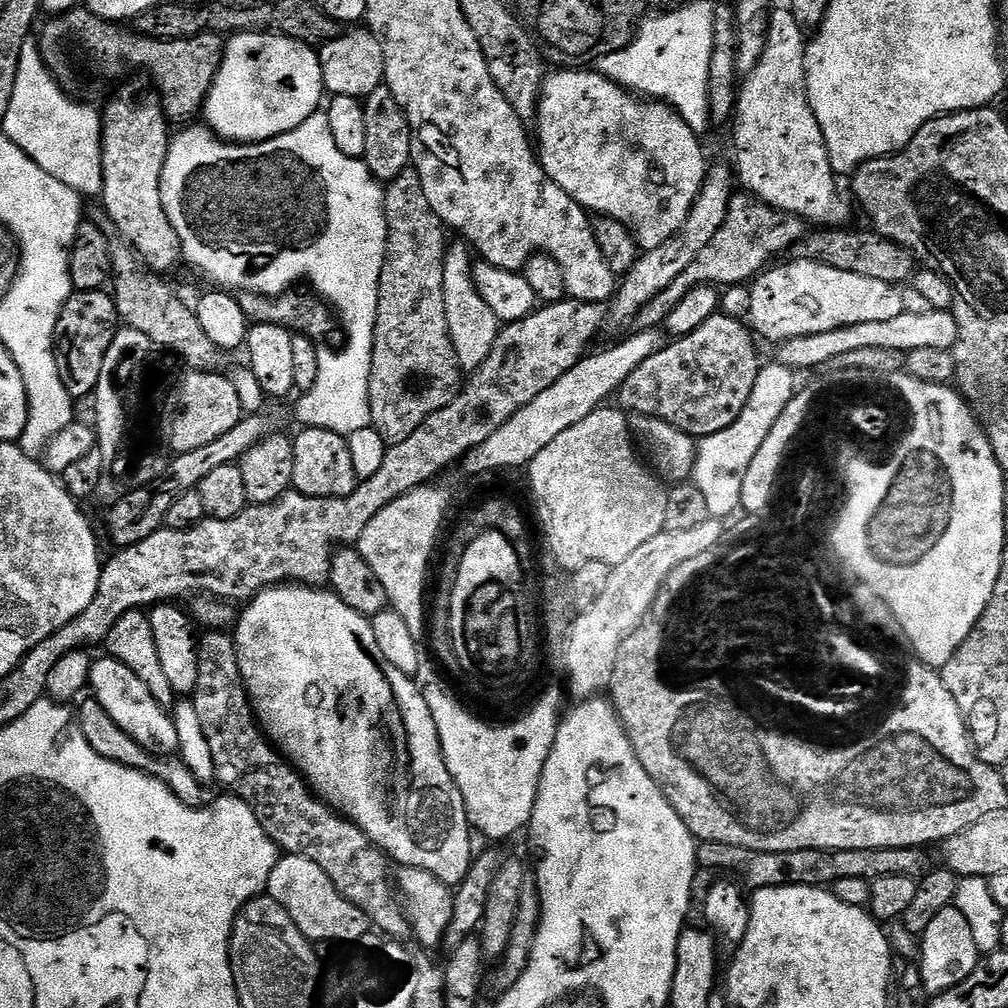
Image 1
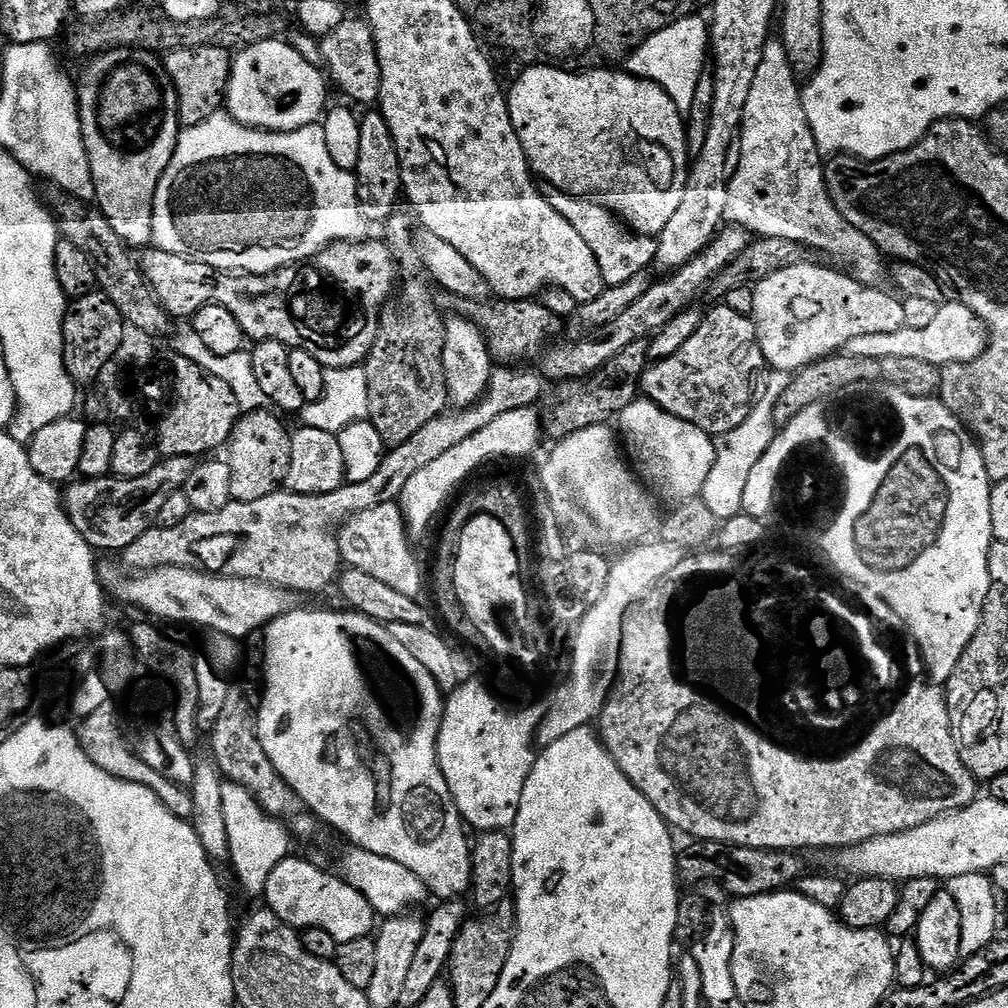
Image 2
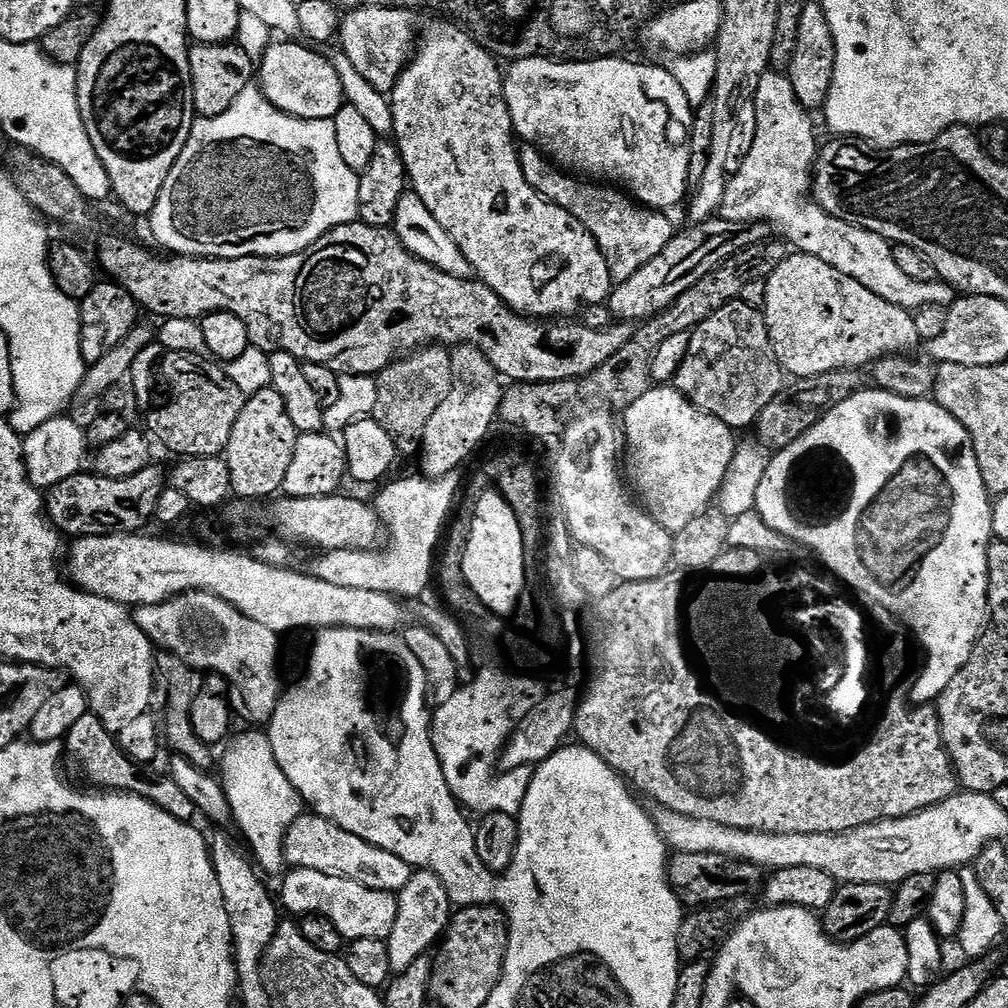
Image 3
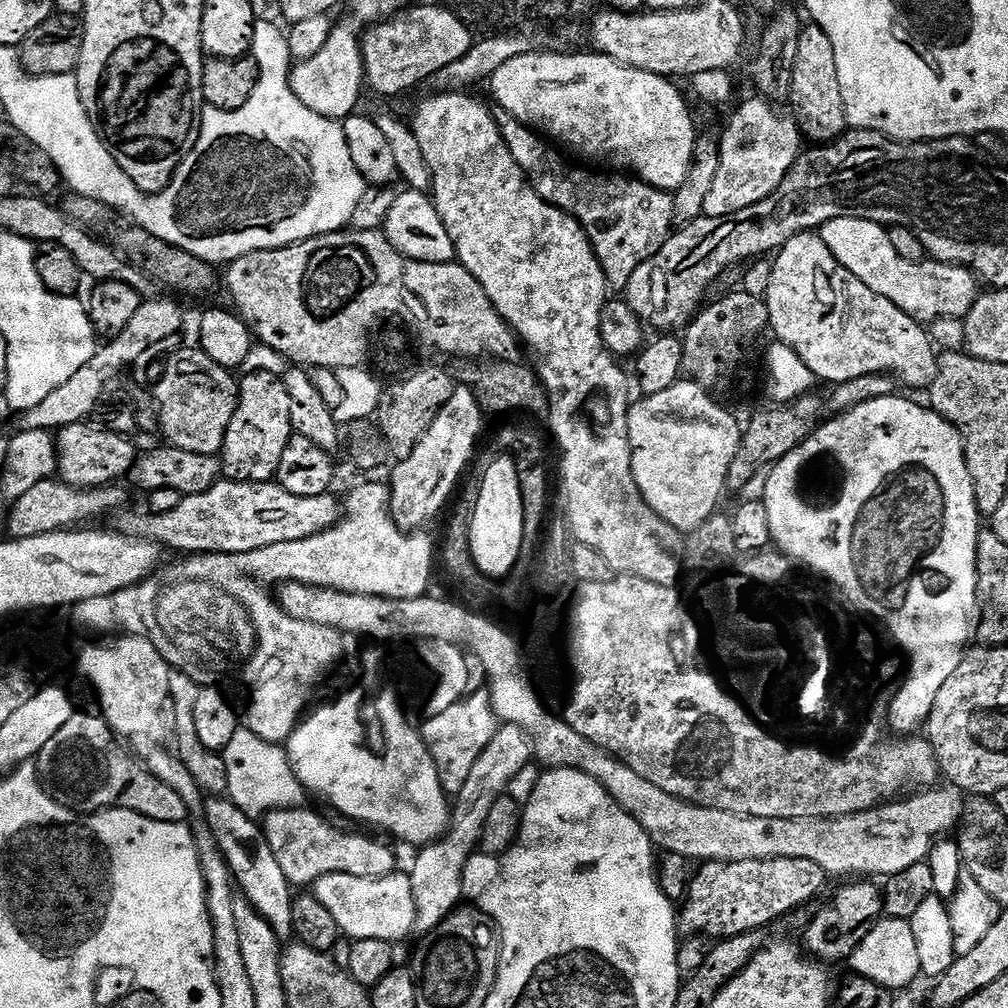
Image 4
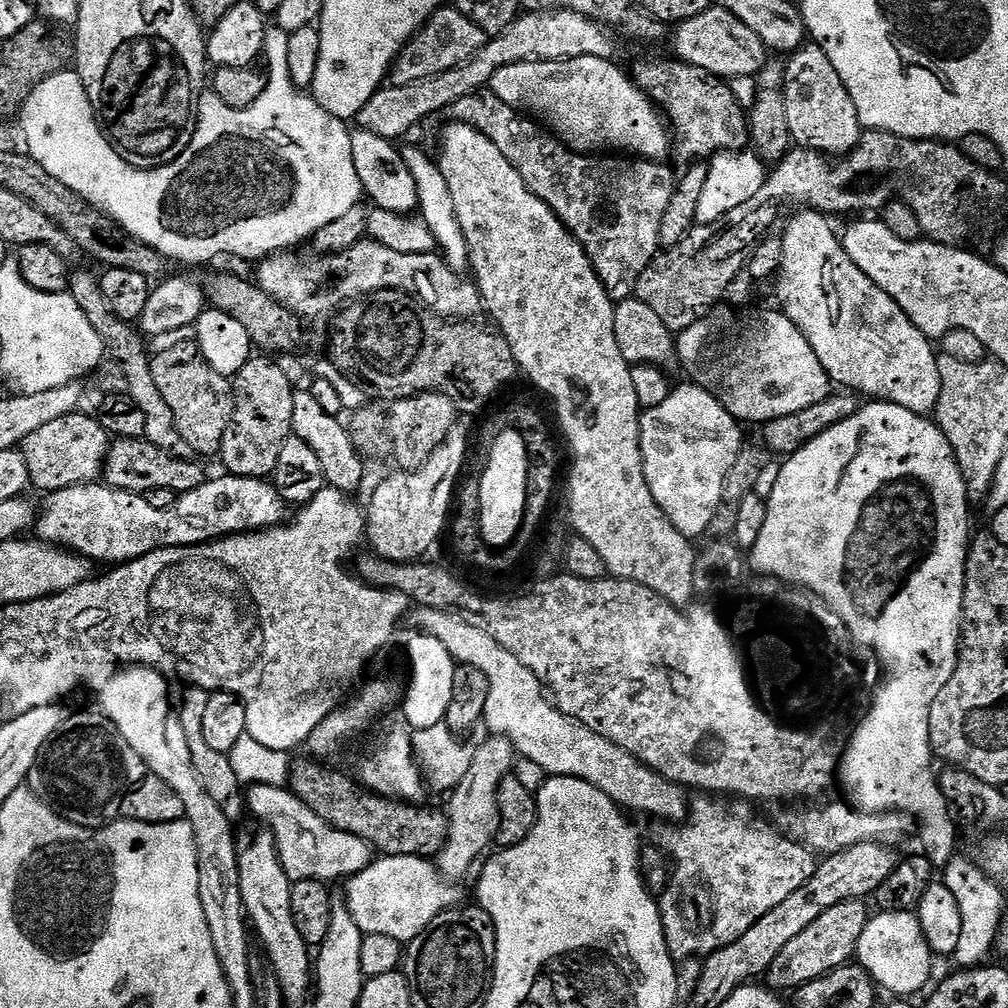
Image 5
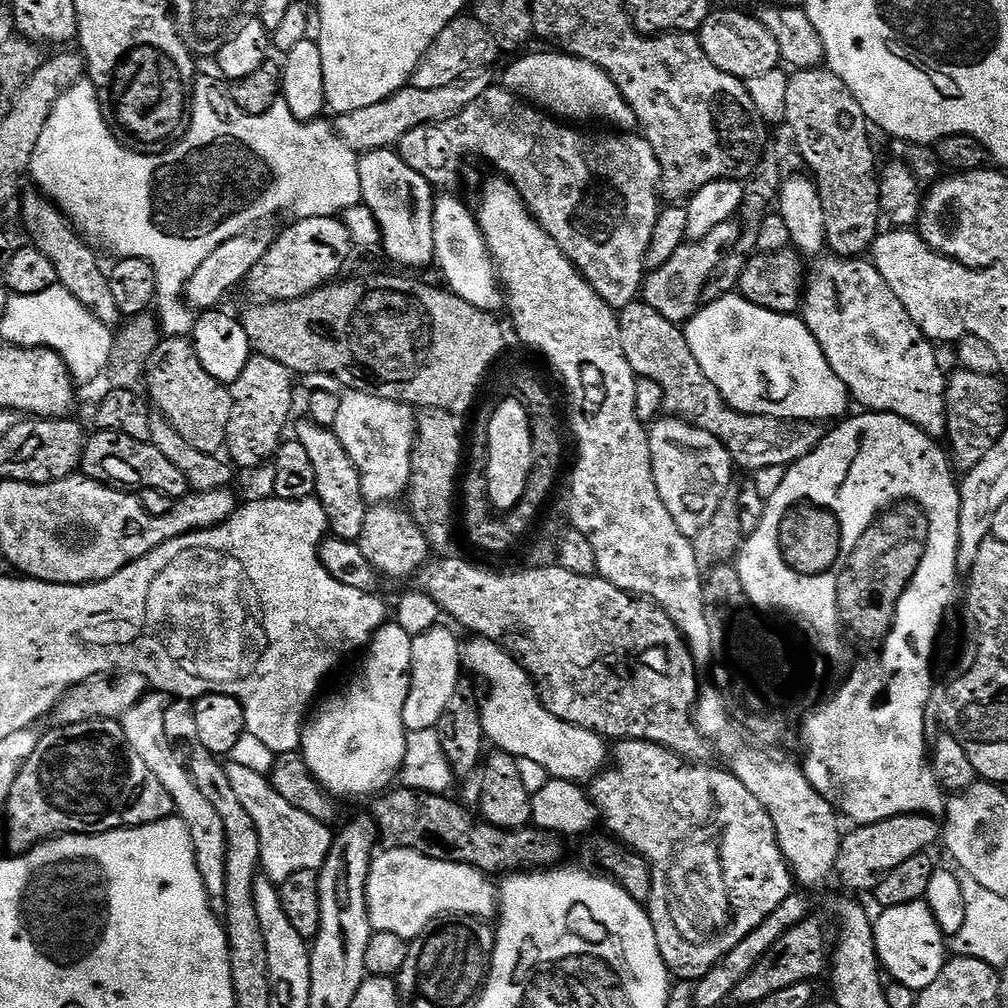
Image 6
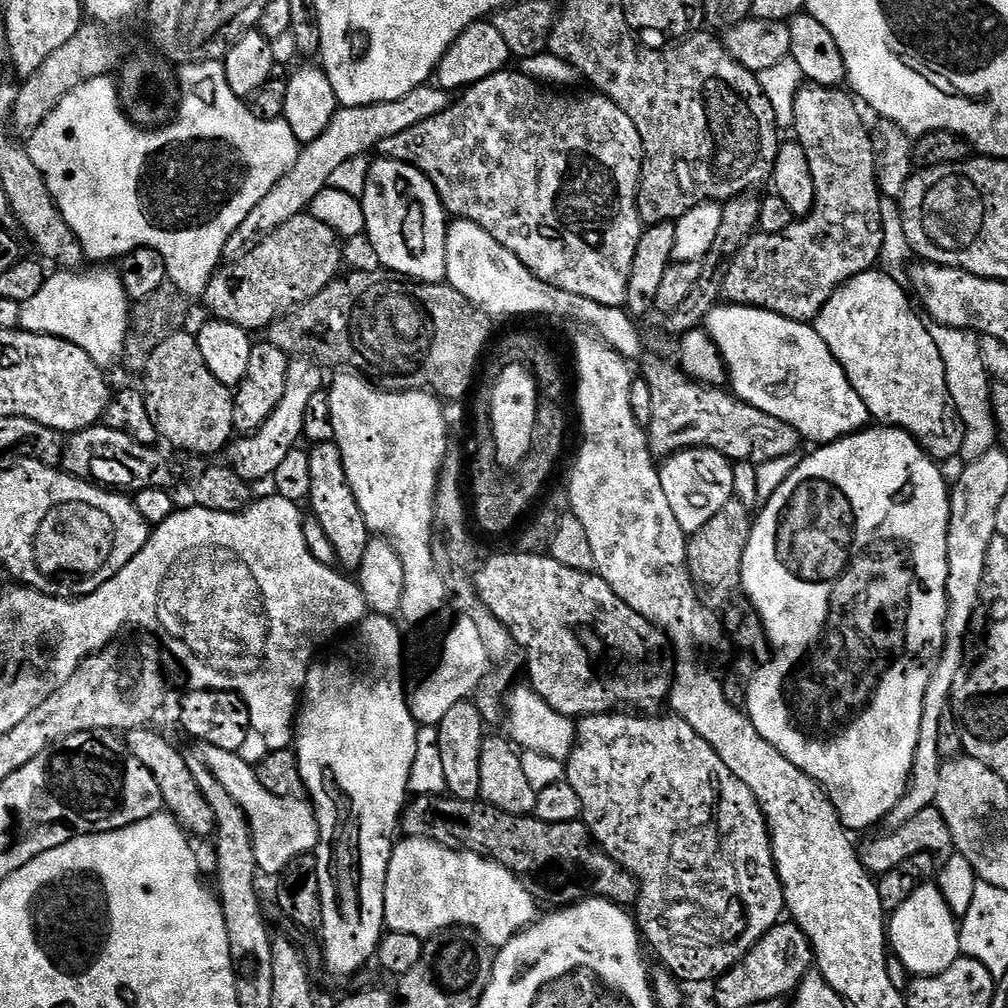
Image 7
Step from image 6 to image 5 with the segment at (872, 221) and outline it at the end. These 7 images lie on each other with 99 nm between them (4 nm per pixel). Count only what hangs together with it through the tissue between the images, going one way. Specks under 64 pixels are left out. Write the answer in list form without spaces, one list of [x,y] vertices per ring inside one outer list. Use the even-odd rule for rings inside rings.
[[[806,42],[787,57],[784,65],[784,96],[790,134],[799,147],[812,148],[829,157],[843,156],[860,141],[862,125],[858,106],[850,98],[850,90],[838,78],[834,62],[826,58],[826,50],[814,42]]]

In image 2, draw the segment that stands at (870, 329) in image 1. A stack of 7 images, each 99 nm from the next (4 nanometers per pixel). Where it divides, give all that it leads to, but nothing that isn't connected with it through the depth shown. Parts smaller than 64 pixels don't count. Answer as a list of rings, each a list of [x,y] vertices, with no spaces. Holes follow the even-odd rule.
[[[959,302],[940,304],[934,322],[914,330],[905,326],[902,330],[890,333],[862,334],[862,338],[854,338],[846,349],[847,355],[858,358],[874,358],[883,361],[886,358],[919,358],[931,364],[965,364],[981,356],[990,343],[990,333],[985,320],[970,306]]]

